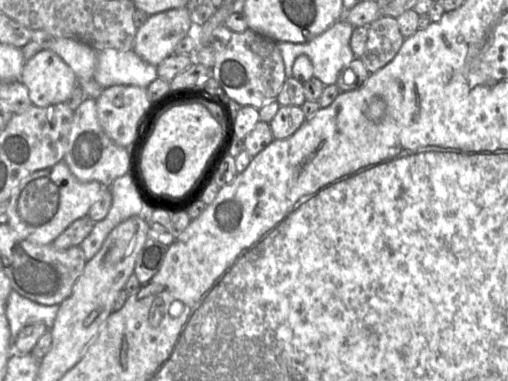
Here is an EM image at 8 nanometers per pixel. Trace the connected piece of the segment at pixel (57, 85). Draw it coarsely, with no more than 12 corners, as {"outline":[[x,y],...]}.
{"outline":[[49,49],[25,62],[20,81],[37,107],[65,103],[78,85]]}

